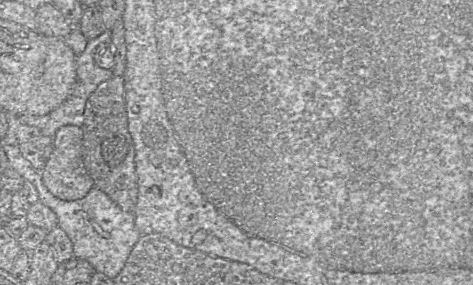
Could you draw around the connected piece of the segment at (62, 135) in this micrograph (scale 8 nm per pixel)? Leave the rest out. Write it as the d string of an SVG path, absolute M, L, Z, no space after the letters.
M66 125L53 136L54 148L45 167L41 171L42 181L48 190L61 200L73 201L87 195L94 186L82 159L83 132L79 126Z

